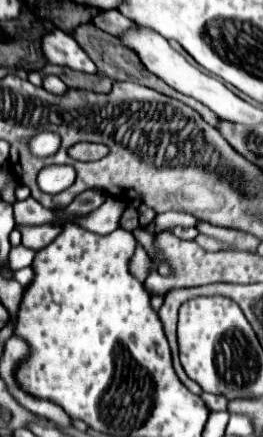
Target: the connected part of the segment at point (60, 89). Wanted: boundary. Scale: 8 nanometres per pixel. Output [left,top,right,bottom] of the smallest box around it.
[42,75,66,95]

